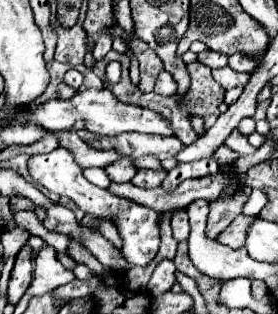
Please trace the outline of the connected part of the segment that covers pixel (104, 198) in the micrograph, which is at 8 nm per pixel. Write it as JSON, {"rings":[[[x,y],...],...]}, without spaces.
{"rings":[[[64,147],[54,149],[52,153],[46,155],[34,155],[28,163],[28,169],[34,177],[34,181],[42,187],[46,187],[52,193],[70,197],[84,213],[94,215],[94,217],[108,217],[116,227],[118,233],[124,241],[122,245],[122,257],[130,263],[130,265],[148,265],[154,255],[158,253],[160,247],[160,229],[158,229],[158,213],[146,205],[140,205],[132,199],[124,199],[118,195],[112,195],[108,189],[96,187],[92,185],[84,175],[82,169],[78,167],[78,163],[74,161],[72,153]]]}

